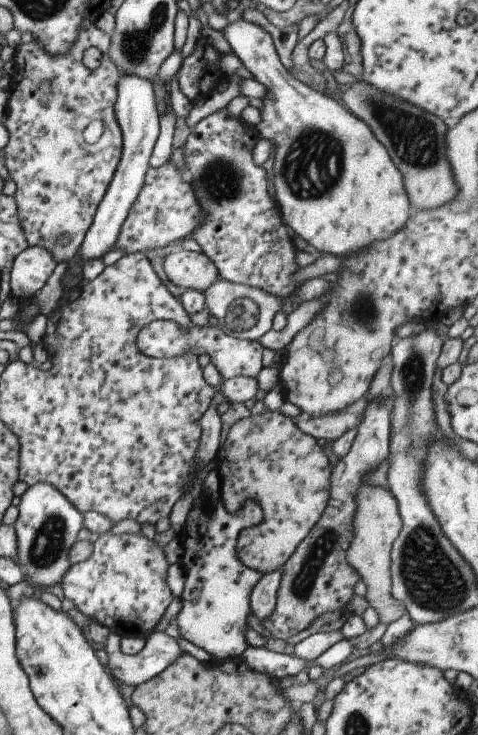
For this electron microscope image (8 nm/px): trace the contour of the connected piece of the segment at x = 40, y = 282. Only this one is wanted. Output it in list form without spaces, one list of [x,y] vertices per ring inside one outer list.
[[[30,246],[20,252],[11,268],[11,298],[30,302],[52,276],[57,261],[46,248]]]

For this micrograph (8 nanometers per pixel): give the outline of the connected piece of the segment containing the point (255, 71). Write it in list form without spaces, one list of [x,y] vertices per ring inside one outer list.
[[[242,19],[219,31],[240,62],[260,84],[268,88],[268,94],[262,98],[261,120],[255,127],[262,138],[272,140],[276,145],[272,168],[274,200],[291,233],[300,236],[322,254],[346,258],[366,252],[366,246],[370,248],[374,242],[388,240],[400,232],[410,220],[412,204],[408,200],[400,171],[368,125],[351,113],[338,97],[318,92],[295,78],[282,64],[272,36],[262,26]]]

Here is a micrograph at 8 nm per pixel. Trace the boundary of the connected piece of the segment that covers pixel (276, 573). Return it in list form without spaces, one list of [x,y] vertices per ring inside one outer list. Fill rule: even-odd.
[[[274,570],[262,575],[260,582],[250,592],[250,606],[252,613],[260,624],[274,612],[276,592],[281,582],[281,570]]]

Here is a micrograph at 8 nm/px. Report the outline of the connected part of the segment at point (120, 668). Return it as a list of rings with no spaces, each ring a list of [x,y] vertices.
[[[113,631],[109,632],[107,638],[107,645],[105,648],[108,661],[107,661],[107,671],[110,676],[114,678],[116,686],[121,690],[124,686],[140,686],[148,680],[152,680],[155,676],[158,676],[159,672],[162,672],[164,668],[168,668],[172,662],[176,662],[182,654],[184,654],[184,648],[178,644],[178,640],[168,636],[165,632],[153,632],[146,639],[146,646],[135,655],[124,654],[120,648],[121,636],[118,636]]]

